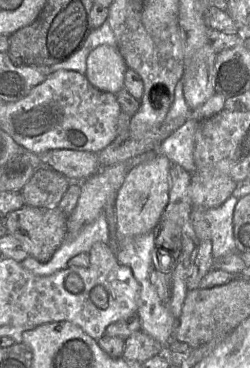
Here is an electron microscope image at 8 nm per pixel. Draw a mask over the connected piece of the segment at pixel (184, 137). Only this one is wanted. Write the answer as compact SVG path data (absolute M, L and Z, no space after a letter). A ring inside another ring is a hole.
M190 117L158 146L158 153L167 156L171 163L182 166L191 174L197 170L194 161L194 137L197 125L198 121Z

